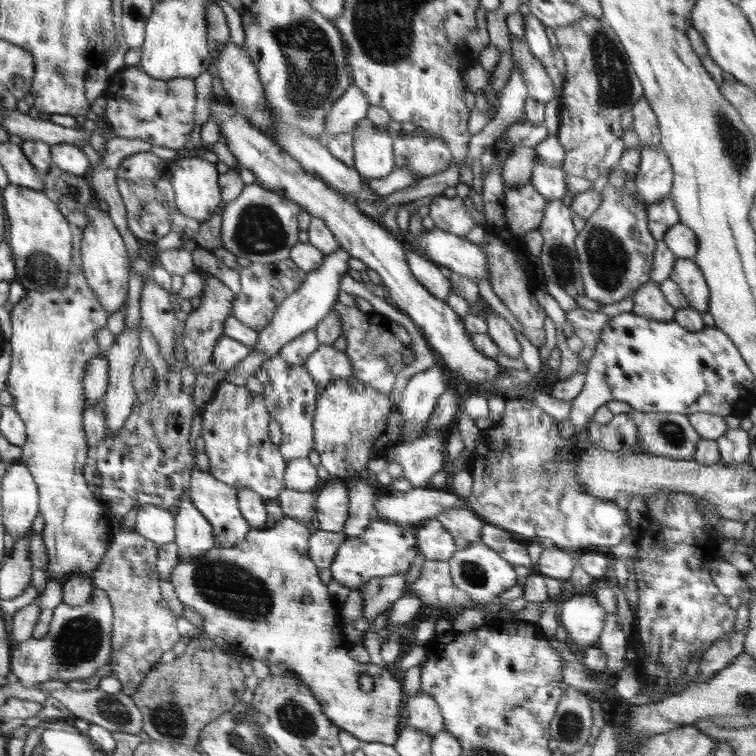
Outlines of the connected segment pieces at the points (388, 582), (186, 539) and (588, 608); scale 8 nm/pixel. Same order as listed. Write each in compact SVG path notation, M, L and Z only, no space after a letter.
M407 572L375 576L356 588L362 591L364 598L364 613L360 624L362 627L369 627L375 618L389 610L396 600L403 597L406 575Z
M188 493L177 502L175 518L175 544L182 559L201 557L207 550L216 547L213 528L206 517L194 506Z
M580 592L561 606L560 618L569 642L584 649L597 646L608 614L600 603L590 594Z

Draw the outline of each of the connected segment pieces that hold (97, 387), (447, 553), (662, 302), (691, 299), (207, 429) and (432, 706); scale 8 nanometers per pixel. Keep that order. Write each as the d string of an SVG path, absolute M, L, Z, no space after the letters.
M96 356L85 369L85 408L94 408L106 395L109 383L108 361Z
M437 518L415 527L416 545L425 560L448 560L457 551L455 540Z
M648 281L633 294L632 312L655 321L672 321L675 309L662 294L659 283Z
M677 259L670 276L688 299L689 306L704 312L709 305L709 288L704 275L693 259Z
M224 381L216 395L202 408L202 434L206 456L210 459L210 475L234 488L250 488L267 503L277 500L285 489L284 472L287 461L282 458L278 445L270 440L270 416L260 394L245 386Z
M421 688L414 696L405 697L403 707L408 710L409 714L404 725L421 730L429 737L433 737L443 729L443 716L438 704Z

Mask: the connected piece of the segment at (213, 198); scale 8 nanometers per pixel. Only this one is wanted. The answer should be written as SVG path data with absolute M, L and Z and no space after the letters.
M201 157L175 159L171 185L177 212L202 224L222 203L216 164Z

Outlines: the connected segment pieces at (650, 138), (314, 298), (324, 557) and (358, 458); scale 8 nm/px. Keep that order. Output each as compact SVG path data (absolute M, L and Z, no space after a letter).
M644 96L632 105L631 111L632 130L638 135L640 144L660 147L661 136L657 116Z
M342 248L327 254L322 264L316 270L307 273L302 286L284 299L284 302L274 311L271 321L259 332L257 343L252 351L262 353L268 358L278 355L278 351L287 343L298 338L298 335L314 328L338 302L340 281L347 274L348 260L351 256Z
M318 529L309 537L309 557L319 569L329 568L344 540L344 532L326 532Z
M354 377L333 380L324 388L317 400L312 426L313 448L319 454L321 466L330 473L332 479L361 475L370 459L385 458L392 446L404 441L404 418L393 400Z

